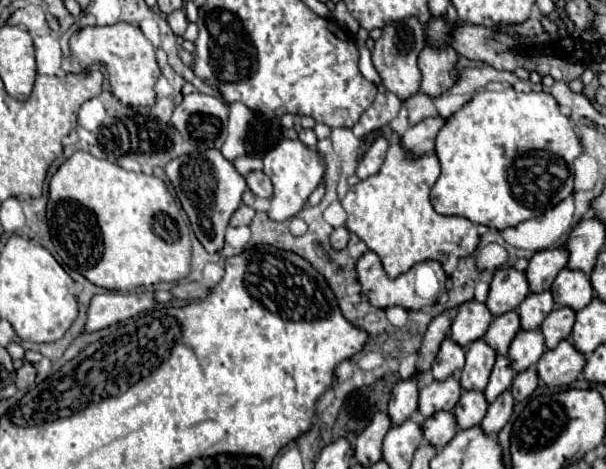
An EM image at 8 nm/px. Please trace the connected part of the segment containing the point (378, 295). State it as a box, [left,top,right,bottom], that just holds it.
[358,251,436,311]

